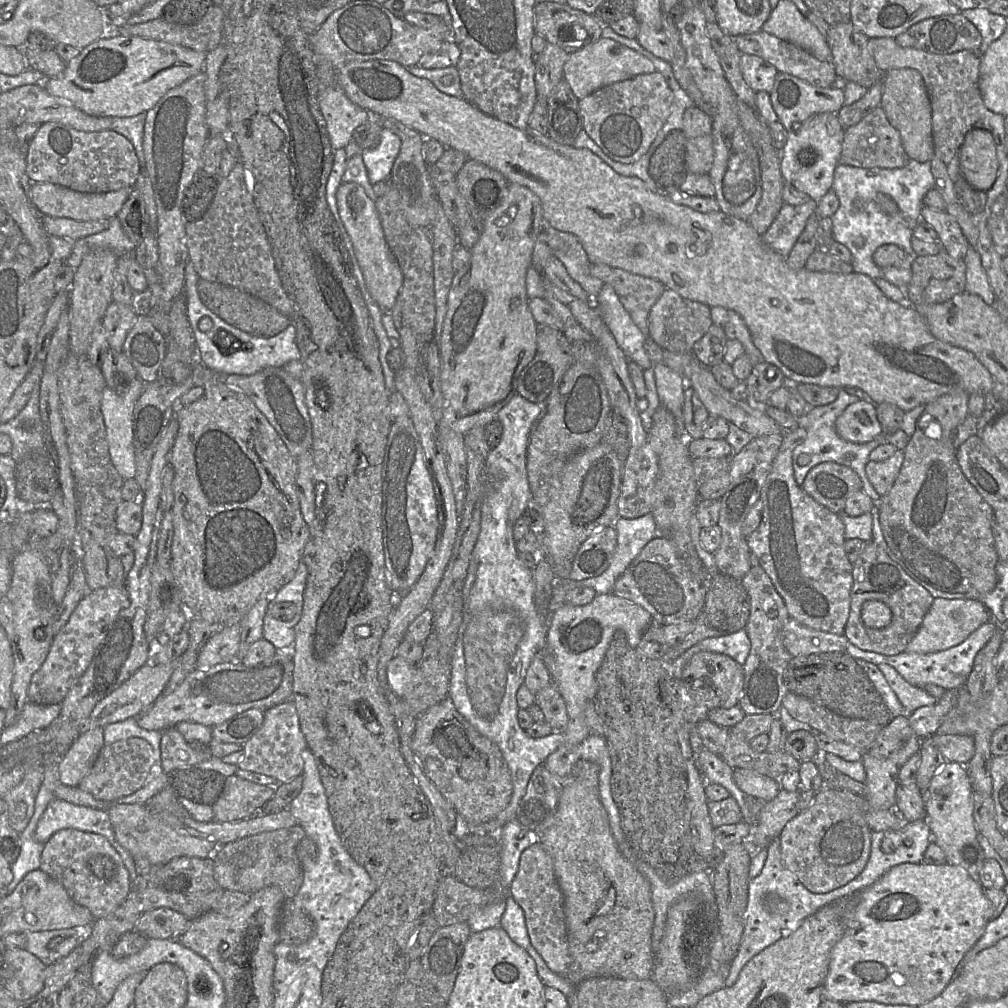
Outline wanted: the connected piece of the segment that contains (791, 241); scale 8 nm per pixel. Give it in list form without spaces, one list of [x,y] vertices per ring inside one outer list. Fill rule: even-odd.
[[[810,199],[801,205],[784,203],[762,241],[771,249],[787,258],[809,217],[816,212],[818,201]]]

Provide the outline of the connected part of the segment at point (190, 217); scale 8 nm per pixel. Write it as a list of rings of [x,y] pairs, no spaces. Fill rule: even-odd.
[[[201,171],[187,187],[182,209],[188,222],[200,219],[211,205],[216,194],[219,177]]]

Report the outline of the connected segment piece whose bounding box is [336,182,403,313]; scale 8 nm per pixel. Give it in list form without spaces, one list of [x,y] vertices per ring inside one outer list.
[[[343,182],[336,192],[337,207],[340,218],[351,237],[354,251],[358,260],[358,263],[362,269],[367,289],[377,303],[379,308],[384,313],[389,313],[393,309],[398,294],[403,285],[403,273],[402,270],[391,252],[389,245],[385,239],[384,231],[381,225],[379,213],[376,209],[375,202],[368,197],[364,188],[355,182]]]

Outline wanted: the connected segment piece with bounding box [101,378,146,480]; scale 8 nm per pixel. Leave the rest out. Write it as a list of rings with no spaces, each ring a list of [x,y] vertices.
[[[136,378],[123,394],[118,394],[107,386],[102,393],[101,411],[111,461],[124,480],[132,479],[136,474],[133,415],[145,386],[140,378]]]

